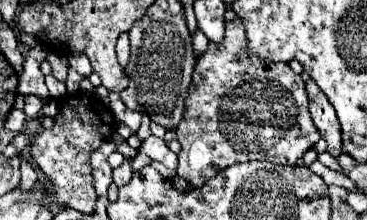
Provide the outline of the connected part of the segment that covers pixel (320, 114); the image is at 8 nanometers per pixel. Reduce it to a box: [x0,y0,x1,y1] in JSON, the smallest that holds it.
[306,80,342,158]

